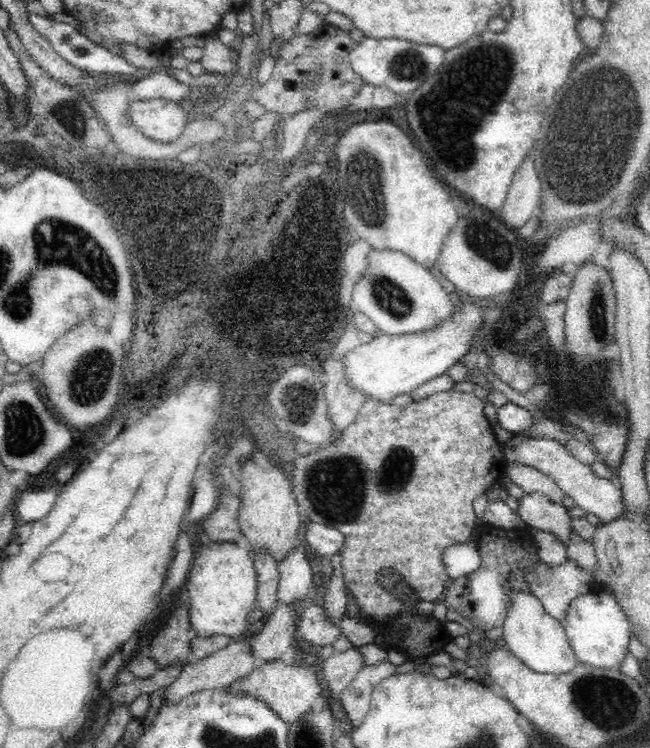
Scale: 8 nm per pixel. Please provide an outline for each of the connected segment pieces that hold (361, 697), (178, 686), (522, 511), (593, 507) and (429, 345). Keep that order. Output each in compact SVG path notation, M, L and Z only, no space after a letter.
M390 661L364 667L352 684L340 693L338 700L352 725L353 732L368 714L374 687L396 672L396 665L392 665Z
M241 639L239 642L231 640L223 649L214 652L213 655L202 660L192 660L190 664L184 666L178 678L164 691L162 705L177 705L183 698L194 693L229 688L238 680L246 678L256 666L248 640Z
M542 493L525 494L519 500L519 516L527 528L552 534L567 550L571 542L572 527L564 505L550 502Z
M545 438L524 439L513 451L504 447L503 455L506 463L512 462L531 466L550 477L560 487L564 496L570 497L582 510L585 510L588 514L594 514L604 524L622 514L622 497L620 497L620 489L616 482L596 477L589 465L574 459L564 445L561 445L558 441Z
M464 303L461 309L454 309L451 319L442 321L435 329L418 333L417 335L386 335L384 333L376 334L374 339L367 344L361 343L345 354L343 357L344 377L348 387L354 393L362 393L366 400L376 401L386 405L394 405L393 400L400 395L407 394L410 396L413 390L418 386L444 374L450 366L457 364L458 360L467 355L470 342L472 342L472 334L478 332L478 328L482 326L482 318L484 318L486 310L478 308L474 304Z

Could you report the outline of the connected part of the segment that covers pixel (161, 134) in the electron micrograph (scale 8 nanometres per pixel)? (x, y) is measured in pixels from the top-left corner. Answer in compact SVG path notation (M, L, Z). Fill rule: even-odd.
M132 100L128 117L144 136L161 143L171 143L178 140L190 124L185 109L184 106L168 100Z

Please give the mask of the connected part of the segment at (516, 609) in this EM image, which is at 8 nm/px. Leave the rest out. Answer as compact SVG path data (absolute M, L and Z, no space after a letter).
M517 592L503 622L505 648L520 659L526 667L541 676L566 676L572 674L579 663L574 657L564 626L548 615L542 604L530 593Z

